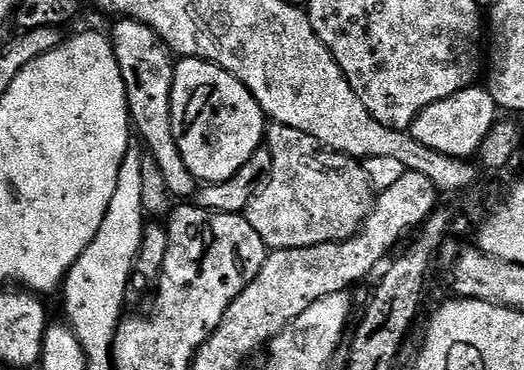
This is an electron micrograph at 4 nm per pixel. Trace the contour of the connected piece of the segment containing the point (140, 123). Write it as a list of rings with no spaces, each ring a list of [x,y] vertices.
[[[123,17],[114,20],[112,24],[111,40],[115,59],[119,63],[119,75],[123,75],[132,128],[135,130],[136,136],[138,133],[145,140],[144,148],[159,163],[170,198],[192,198],[199,188],[199,182],[191,175],[191,171],[187,171],[187,167],[179,155],[171,119],[173,80],[177,70],[175,54],[163,44],[159,35],[155,35],[155,31],[151,27],[147,27],[147,23],[139,23],[139,19]]]

